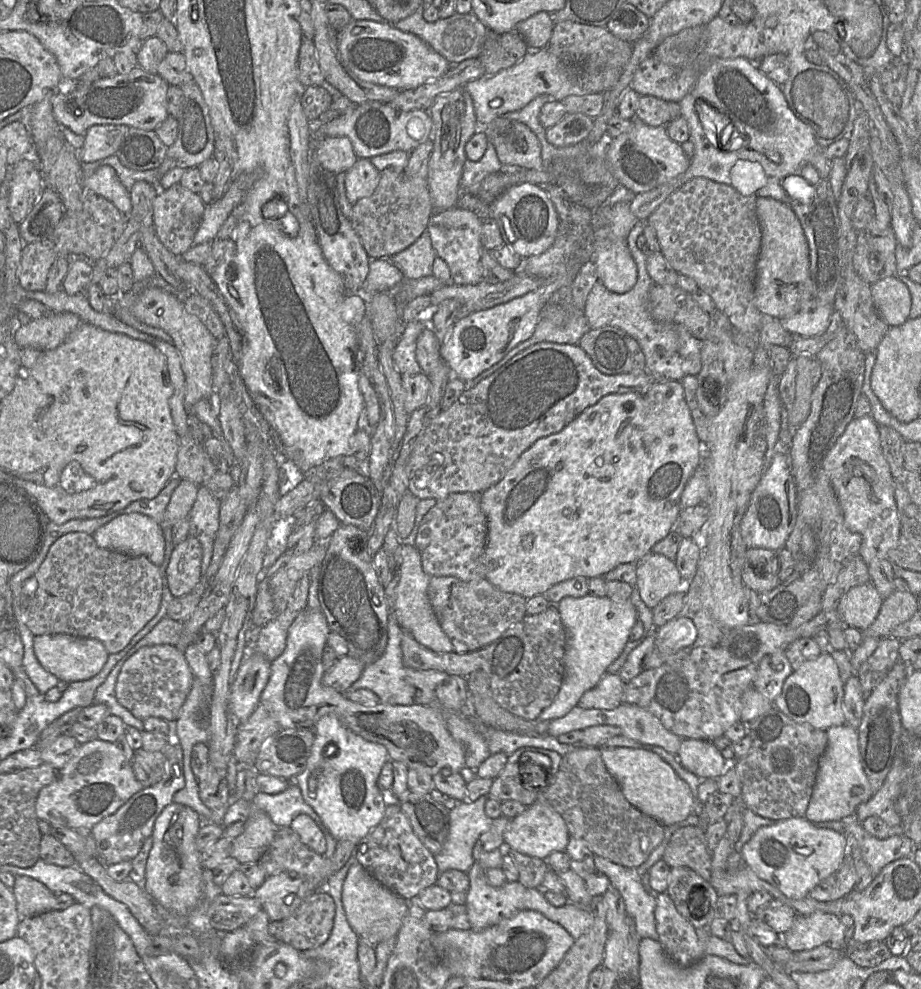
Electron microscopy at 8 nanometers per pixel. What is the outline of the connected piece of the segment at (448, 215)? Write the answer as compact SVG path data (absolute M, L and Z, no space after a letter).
M453 206L450 209L435 212L426 230L430 233L431 243L437 256L446 261L456 284L474 285L483 280L481 253L481 229L483 219L476 213Z

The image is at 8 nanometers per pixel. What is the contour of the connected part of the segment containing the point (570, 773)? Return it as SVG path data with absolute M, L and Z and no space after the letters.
M579 747L563 756L553 783L539 794L535 802L558 812L565 821L569 835L584 842L594 855L625 867L642 865L664 839L663 825L626 800L619 784L607 771L598 747Z

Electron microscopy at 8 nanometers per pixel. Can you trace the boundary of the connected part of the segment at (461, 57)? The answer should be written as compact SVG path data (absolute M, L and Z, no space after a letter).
M421 5L411 16L396 23L393 26L403 32L418 36L437 53L445 57L451 64L462 62L470 58L476 58L482 51L489 29L471 12L467 14L454 13L454 15L438 19L436 22L427 22L423 17L426 6Z

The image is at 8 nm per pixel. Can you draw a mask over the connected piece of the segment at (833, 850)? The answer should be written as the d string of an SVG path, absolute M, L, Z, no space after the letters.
M804 816L761 827L743 846L741 855L760 878L777 887L786 897L802 899L838 870L846 849L844 835L833 829L818 828Z

